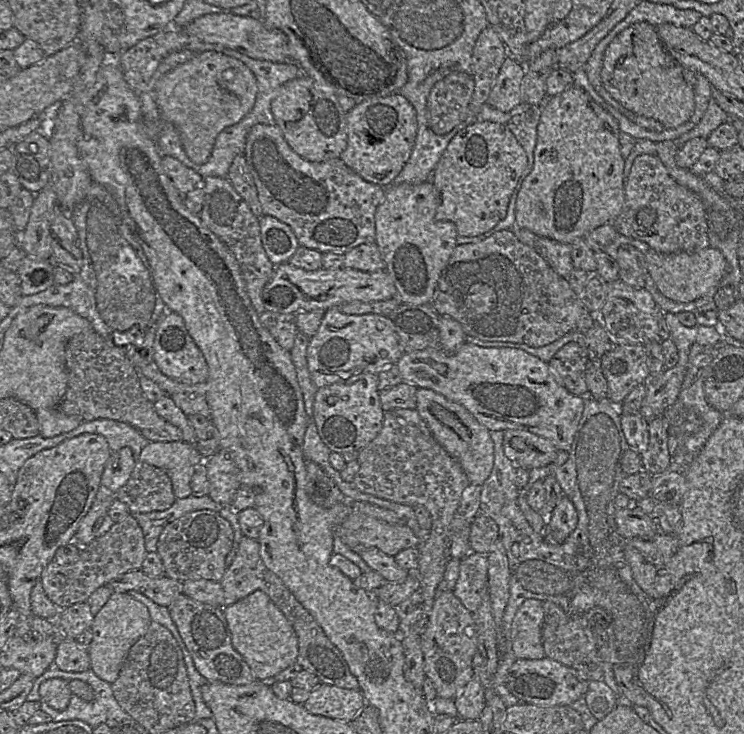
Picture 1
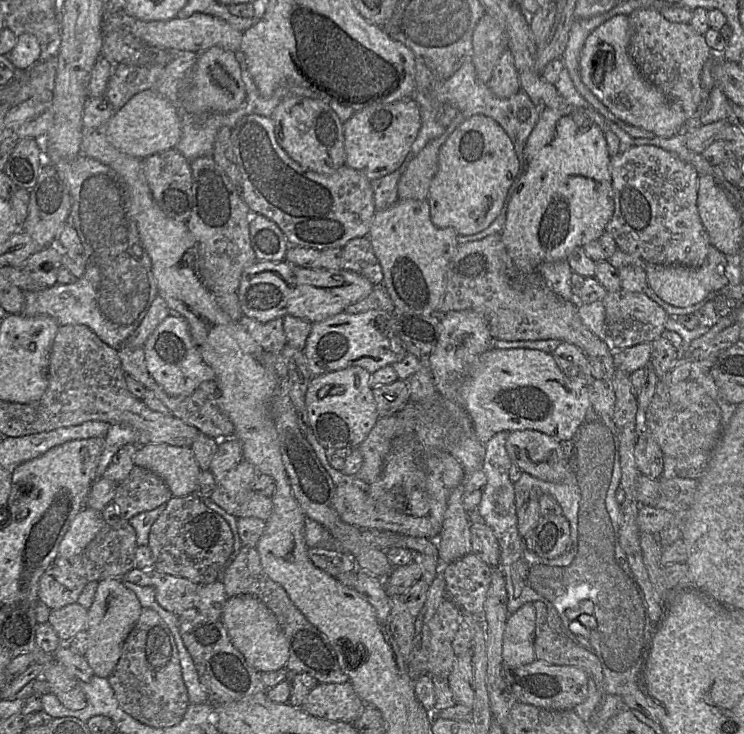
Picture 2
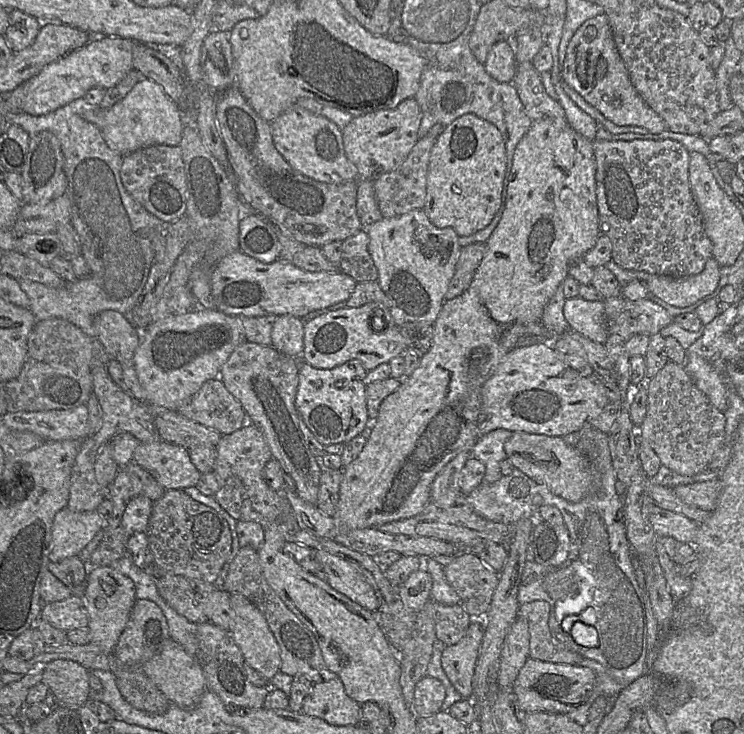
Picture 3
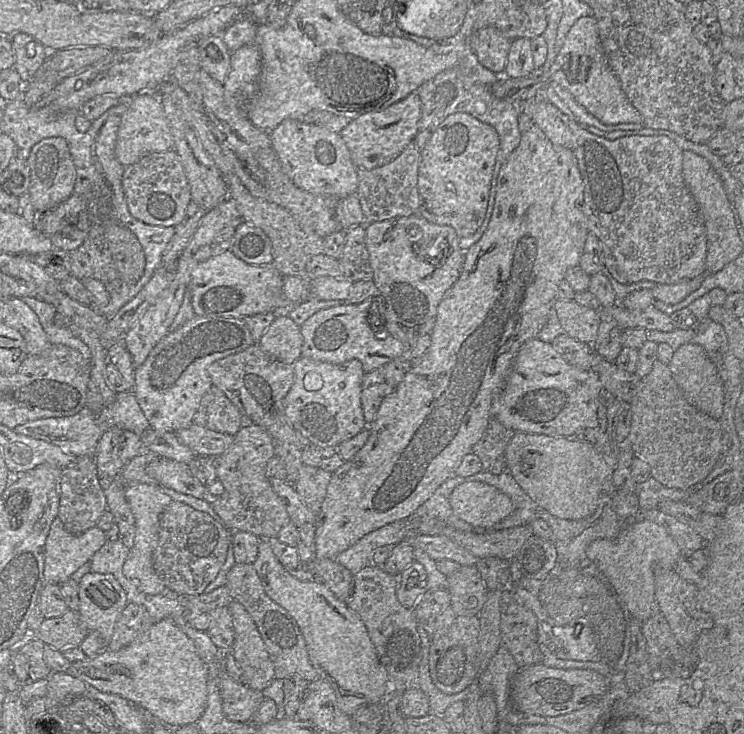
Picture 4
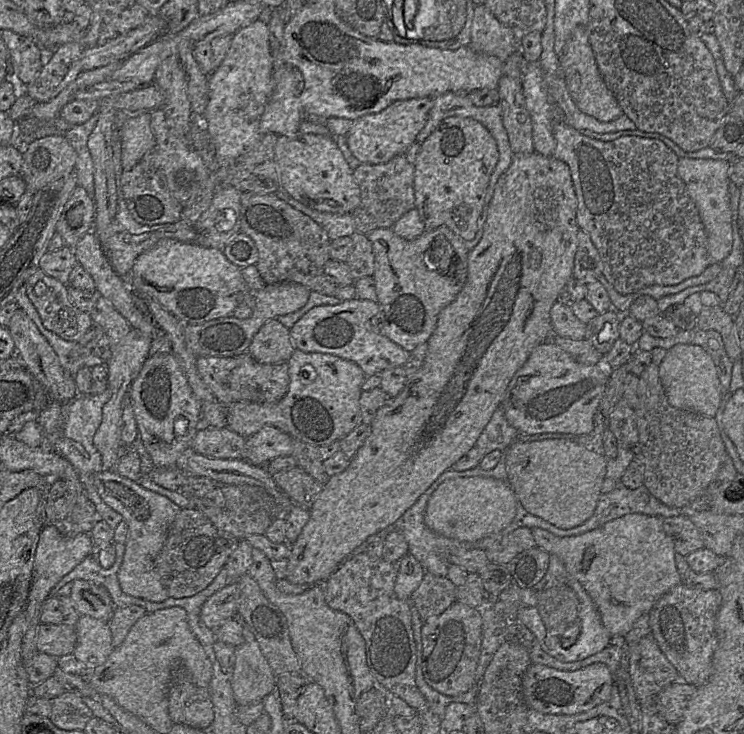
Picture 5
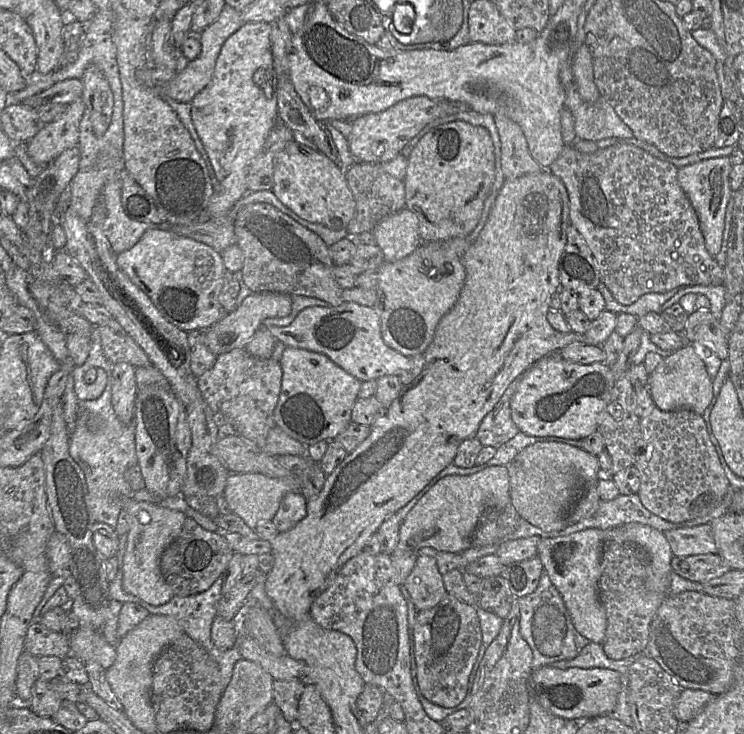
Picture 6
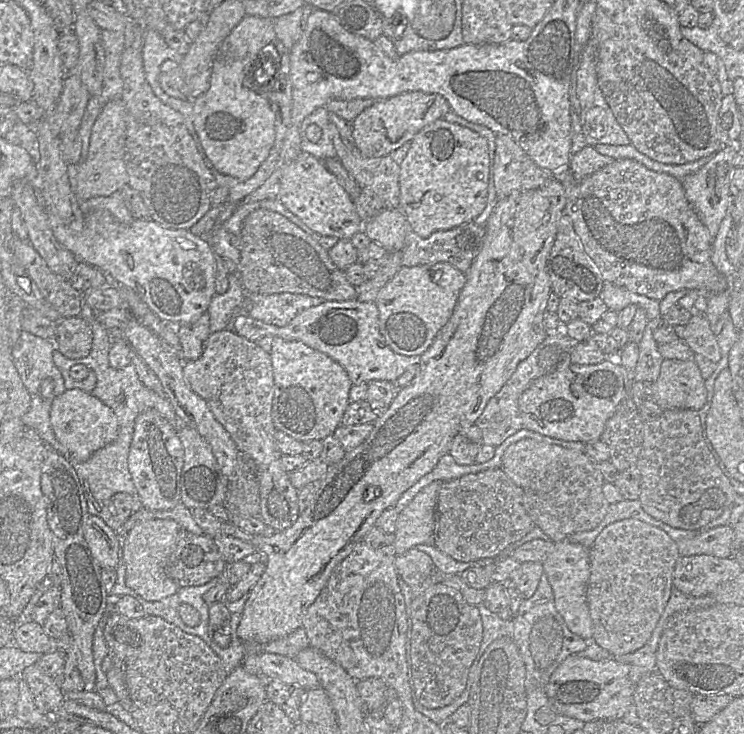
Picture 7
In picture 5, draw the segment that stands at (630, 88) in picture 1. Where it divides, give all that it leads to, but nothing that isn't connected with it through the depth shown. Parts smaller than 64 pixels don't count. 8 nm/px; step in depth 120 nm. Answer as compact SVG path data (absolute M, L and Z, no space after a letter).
M579 25L574 29L559 58L559 66L569 94L582 112L601 122L610 122L624 114L599 72L586 26Z

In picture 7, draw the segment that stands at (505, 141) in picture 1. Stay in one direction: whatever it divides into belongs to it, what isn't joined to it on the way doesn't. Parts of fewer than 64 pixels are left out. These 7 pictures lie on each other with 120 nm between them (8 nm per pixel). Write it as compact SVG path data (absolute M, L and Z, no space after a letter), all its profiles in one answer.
M444 119L423 128L411 141L410 149L400 164L399 209L404 213L410 230L422 238L436 231L450 230L469 223L484 211L488 200L490 155L487 139L478 133Z

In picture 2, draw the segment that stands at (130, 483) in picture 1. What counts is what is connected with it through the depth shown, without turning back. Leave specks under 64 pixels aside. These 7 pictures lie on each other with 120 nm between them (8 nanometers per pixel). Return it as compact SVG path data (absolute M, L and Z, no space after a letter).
M134 466L129 475L116 485L113 502L119 512L120 519L129 520L135 515L165 505L173 497L169 487L156 473Z

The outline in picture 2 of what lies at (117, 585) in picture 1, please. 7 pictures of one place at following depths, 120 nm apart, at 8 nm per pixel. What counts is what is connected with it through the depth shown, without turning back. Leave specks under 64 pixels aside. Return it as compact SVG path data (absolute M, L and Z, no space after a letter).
M134 567L121 579L139 586L152 587L157 603L176 616L195 608L200 585L186 578L162 573L155 568L142 570Z

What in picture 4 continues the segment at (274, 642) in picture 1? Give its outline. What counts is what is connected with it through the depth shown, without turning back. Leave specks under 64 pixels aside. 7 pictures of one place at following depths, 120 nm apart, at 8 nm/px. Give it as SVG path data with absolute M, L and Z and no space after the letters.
M232 600L228 608L234 627L231 652L242 671L242 684L253 690L263 691L274 679L270 655L246 609L235 600Z

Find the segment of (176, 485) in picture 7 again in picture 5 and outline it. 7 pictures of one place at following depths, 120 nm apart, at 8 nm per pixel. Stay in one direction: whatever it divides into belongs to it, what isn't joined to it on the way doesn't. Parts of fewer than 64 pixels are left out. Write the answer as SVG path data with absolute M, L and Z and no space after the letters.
M156 353L149 356L132 382L128 397L136 420L138 434L151 456L154 466L162 468L176 467L177 459L190 447L197 430L202 426L201 412L203 404L194 395L187 376L175 355L172 353Z

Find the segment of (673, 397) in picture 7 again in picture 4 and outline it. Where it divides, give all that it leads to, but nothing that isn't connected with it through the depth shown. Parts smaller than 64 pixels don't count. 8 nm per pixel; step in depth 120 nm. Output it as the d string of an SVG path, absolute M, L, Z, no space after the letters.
M681 345L674 351L668 367L683 397L690 405L714 419L721 418L724 409L723 382L716 365L700 345Z

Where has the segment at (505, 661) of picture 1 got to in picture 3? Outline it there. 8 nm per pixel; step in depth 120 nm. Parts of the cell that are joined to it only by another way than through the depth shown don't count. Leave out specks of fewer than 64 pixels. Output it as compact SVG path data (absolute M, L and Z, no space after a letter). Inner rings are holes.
M586 423L580 430L580 439L576 445L576 448L580 451L580 453L585 457L587 463L588 463L588 469L591 475L591 486L587 494L578 502L570 502L563 497L560 497L554 493L552 493L549 488L546 485L538 484L528 476L526 476L524 473L519 471L518 469L514 469L512 472L512 475L516 478L516 480L511 480L509 482L509 492L513 498L518 498L521 496L525 496L528 493L532 494L532 497L535 499L542 499L543 503L545 505L551 505L553 507L556 507L563 516L563 521L567 526L567 529L569 531L569 539L570 539L570 547L569 547L569 553L566 558L566 560L557 566L547 566L547 565L541 565L534 561L526 560L524 563L523 571L520 578L520 583L518 586L517 591L517 602L519 605L522 605L524 603L528 603L531 601L545 601L549 605L549 618L548 623L550 624L550 630L552 630L553 638L556 638L560 642L562 642L566 649L570 651L575 651L580 653L583 658L590 659L598 662L601 664L607 671L607 673L612 676L619 684L623 686L623 688L630 685L632 682L634 682L639 677L646 674L646 664L650 660L649 659L649 653L648 653L648 644L647 639L641 639L639 634L645 633L645 629L643 627L646 627L646 617L645 617L645 596L643 590L640 588L640 586L637 583L635 574L634 574L634 568L632 565L632 559L631 559L631 546L628 542L628 539L626 537L626 531L625 531L625 525L624 521L621 520L622 514L623 514L623 505L624 500L623 498L619 497L615 491L615 484L617 481L615 470L613 468L612 464L612 458L609 448L609 435L607 433L601 432L600 430L596 429L589 423ZM499 428L478 437L476 440L472 448L472 456L485 466L482 483L494 483L503 476L500 463L506 459L504 444L511 434L512 432L509 430ZM563 619L565 619L565 626L568 624L572 625L575 621L580 621L588 626L592 626L596 629L598 633L599 638L599 645L596 648L587 648L584 646L578 645L573 638L571 637L570 633L567 633L563 629Z

